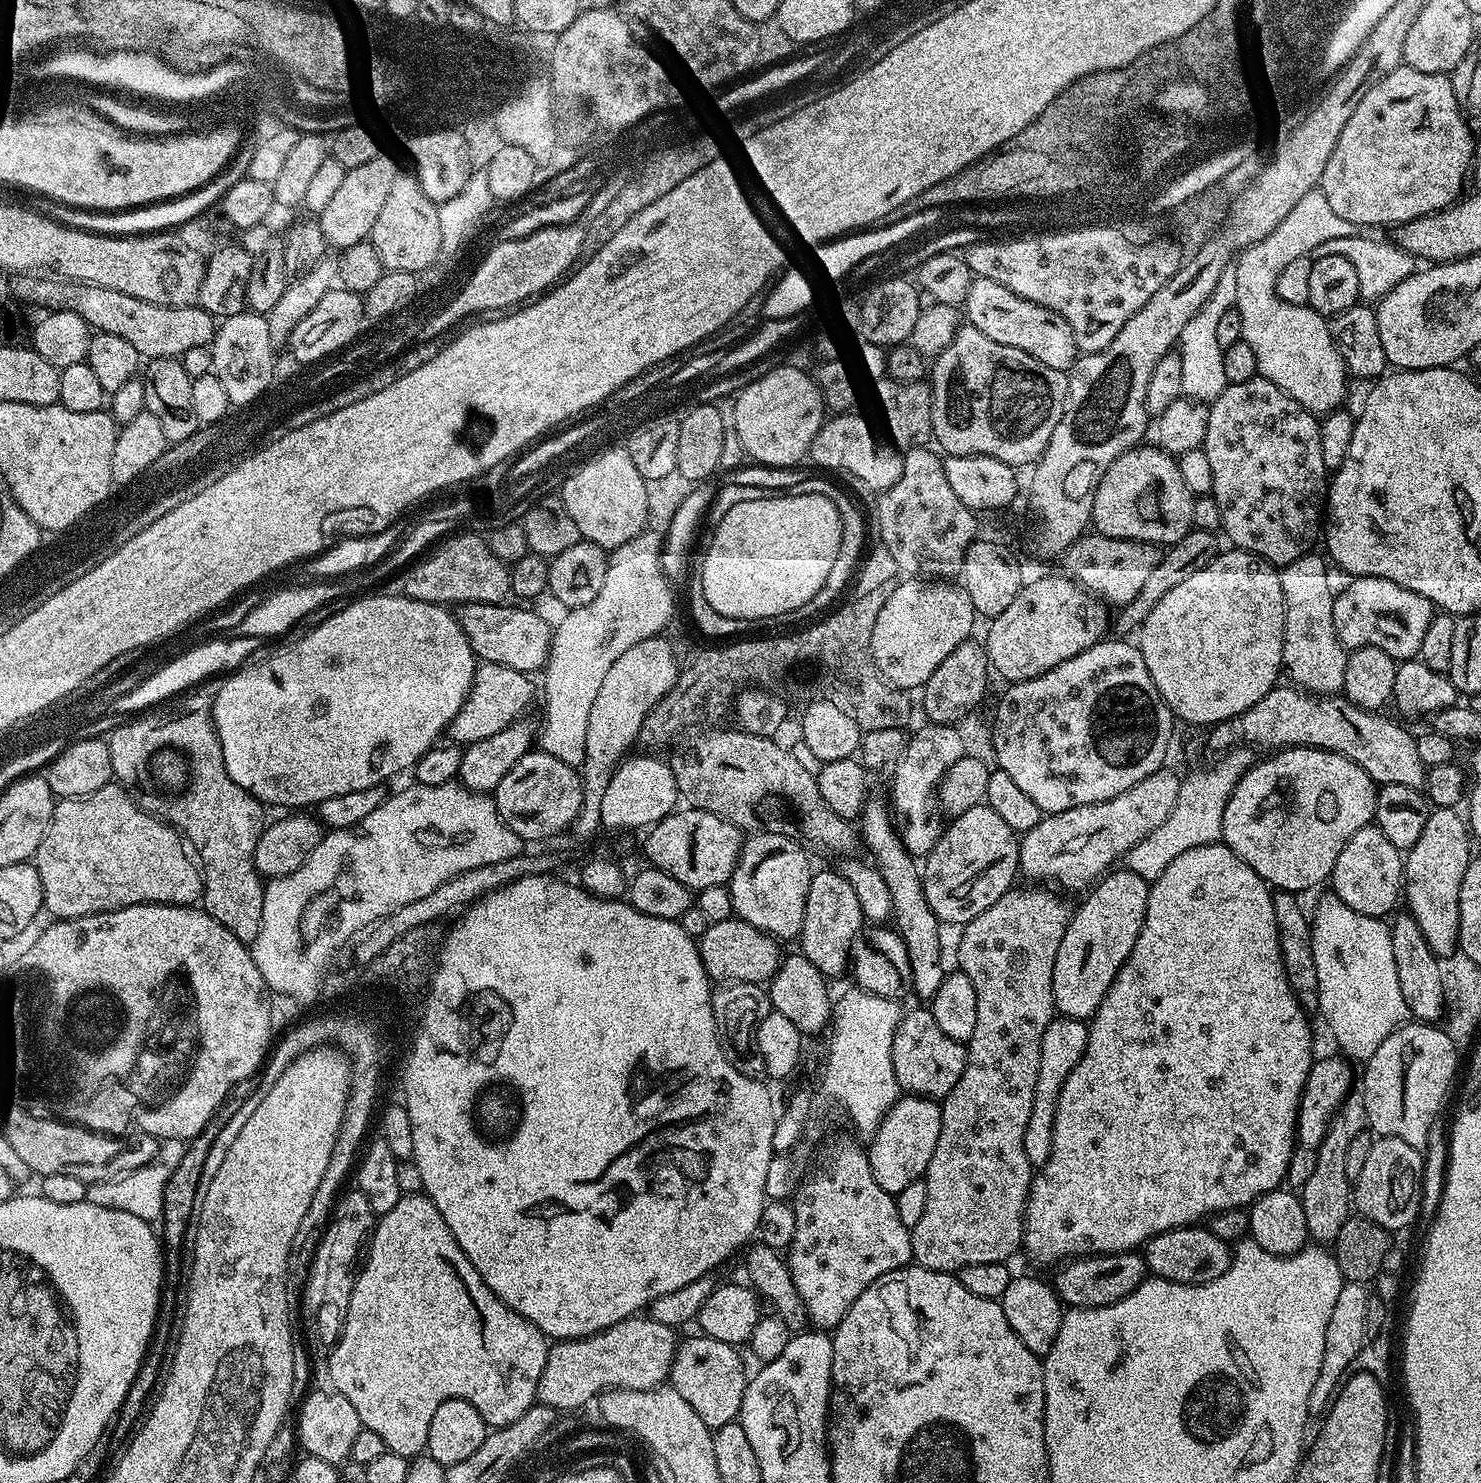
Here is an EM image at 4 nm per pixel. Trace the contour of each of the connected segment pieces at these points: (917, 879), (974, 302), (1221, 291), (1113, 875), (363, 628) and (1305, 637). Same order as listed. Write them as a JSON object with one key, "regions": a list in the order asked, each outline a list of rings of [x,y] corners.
{"regions":[[[[875,798],[864,802],[864,810],[858,817],[858,831],[862,837],[863,847],[868,848],[872,855],[871,863],[885,879],[886,887],[892,899],[893,919],[895,931],[904,939],[908,950],[908,957],[912,966],[912,992],[920,995],[921,1001],[928,1002],[934,994],[938,994],[938,986],[942,986],[946,975],[946,967],[940,961],[940,928],[942,922],[930,910],[924,893],[924,881],[918,871],[917,861],[908,847],[900,840],[900,833],[896,831],[894,817],[889,805]]],[[[981,276],[975,277],[962,308],[966,313],[967,323],[982,330],[986,338],[994,338],[994,342],[1002,342],[1002,346],[1014,346],[1014,350],[1026,350],[1026,354],[1038,358],[1038,362],[1046,362],[1050,370],[1067,373],[1075,366],[1078,349],[1076,335],[1070,322],[1066,322],[1062,314],[1046,306],[1038,306],[1022,298],[1014,290],[1008,290],[1006,286],[1002,286],[1002,282],[994,282]]],[[[1232,261],[1226,264],[1214,292],[1210,294],[1199,312],[1190,318],[1178,341],[1178,351],[1182,358],[1182,392],[1187,399],[1201,402],[1211,402],[1222,394],[1222,390],[1229,384],[1224,373],[1223,348],[1218,345],[1219,319],[1226,314],[1226,310],[1235,307],[1237,300],[1237,264]]],[[[1109,871],[1087,893],[1089,896],[1081,902],[1080,909],[1077,907],[1073,911],[1072,921],[1066,926],[1066,934],[1062,934],[1052,975],[1056,1012],[1061,1016],[1083,1021],[1091,1018],[1098,1010],[1102,998],[1106,998],[1118,970],[1126,958],[1130,958],[1134,942],[1138,942],[1150,884],[1133,872],[1116,871]]],[[[375,594],[375,596],[364,596],[361,600],[356,600],[353,604],[345,606],[341,612],[336,612],[333,616],[328,616],[321,622],[317,628],[312,628],[305,634],[301,640],[293,642],[289,648],[284,648],[273,651],[270,658],[266,658],[266,662],[258,662],[253,664],[251,662],[245,663],[239,670],[233,671],[231,675],[227,677],[228,680],[221,686],[217,692],[214,692],[212,696],[212,724],[216,728],[218,734],[218,742],[222,746],[222,758],[226,762],[226,774],[230,774],[230,778],[234,778],[234,782],[238,786],[242,786],[242,790],[246,790],[255,796],[257,800],[263,802],[265,805],[271,806],[271,804],[281,804],[284,810],[304,810],[309,806],[315,806],[321,804],[326,798],[338,798],[338,794],[350,794],[354,790],[366,790],[367,788],[379,788],[388,780],[391,776],[396,776],[399,772],[415,769],[416,764],[422,758],[422,754],[426,754],[432,747],[445,735],[446,729],[450,721],[454,718],[454,714],[458,714],[458,710],[463,706],[465,698],[468,697],[468,691],[472,685],[472,679],[476,673],[478,667],[478,657],[473,652],[470,642],[466,638],[466,634],[460,629],[460,623],[457,622],[455,615],[445,605],[431,604],[430,602],[422,602],[421,600],[411,600],[410,597],[402,595],[400,597],[384,597],[381,594]]],[[[1316,555],[1303,556],[1279,569],[1284,595],[1283,671],[1295,687],[1309,694],[1336,694],[1344,687],[1349,649],[1334,630],[1336,598],[1328,577],[1329,565],[1323,555]]]]}

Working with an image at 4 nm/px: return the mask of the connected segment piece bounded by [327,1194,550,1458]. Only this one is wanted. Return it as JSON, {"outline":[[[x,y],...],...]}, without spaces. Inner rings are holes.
{"outline":[[[404,1194],[401,1195],[398,1206],[394,1206],[394,1210],[390,1210],[375,1221],[370,1243],[366,1248],[366,1259],[359,1269],[356,1285],[350,1294],[350,1306],[346,1310],[344,1329],[340,1331],[340,1339],[327,1357],[328,1376],[332,1379],[331,1387],[341,1392],[350,1401],[350,1406],[358,1410],[361,1425],[374,1430],[374,1434],[378,1434],[378,1438],[386,1442],[388,1451],[415,1458],[419,1452],[423,1453],[427,1449],[428,1431],[430,1421],[434,1418],[434,1410],[438,1410],[438,1406],[442,1406],[442,1402],[447,1400],[470,1402],[470,1406],[474,1406],[474,1410],[482,1414],[482,1418],[492,1430],[518,1422],[518,1418],[522,1418],[522,1414],[526,1414],[526,1410],[530,1410],[533,1404],[537,1403],[536,1383],[542,1378],[542,1370],[546,1370],[549,1347],[549,1337],[540,1332],[538,1326],[510,1310],[510,1306],[506,1306],[506,1302],[499,1300],[494,1290],[490,1290],[490,1286],[482,1282],[482,1274],[474,1270],[474,1262],[466,1258],[462,1246],[458,1246],[454,1234],[450,1234],[450,1226],[446,1226],[446,1218],[438,1214],[438,1206],[434,1206],[430,1197],[423,1194],[418,1196]]]}

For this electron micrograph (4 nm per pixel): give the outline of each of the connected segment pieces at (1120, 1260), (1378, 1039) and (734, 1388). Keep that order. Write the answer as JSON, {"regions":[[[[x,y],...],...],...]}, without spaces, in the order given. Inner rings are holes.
{"regions":[[[[1139,1251],[1111,1252],[1105,1256],[1072,1258],[1059,1269],[1054,1287],[1057,1296],[1068,1308],[1110,1306],[1129,1296],[1149,1275],[1148,1265]]],[[[1327,894],[1316,904],[1316,909],[1311,909],[1310,923],[1312,926],[1312,949],[1314,950],[1314,966],[1318,969],[1318,1002],[1320,1007],[1318,1009],[1319,1015],[1324,1015],[1324,1020],[1328,1023],[1328,1028],[1332,1031],[1332,1036],[1336,1039],[1336,1044],[1341,1053],[1349,1061],[1367,1062],[1374,1054],[1374,1050],[1378,1050],[1378,1046],[1382,1046],[1382,1042],[1386,1042],[1389,1034],[1399,1028],[1401,1024],[1409,1019],[1408,1008],[1406,1001],[1402,998],[1401,987],[1398,984],[1398,969],[1394,962],[1394,946],[1391,945],[1392,929],[1379,916],[1367,916],[1366,914],[1358,914],[1358,910],[1350,910],[1350,906],[1346,906],[1346,902],[1342,902],[1335,894]]],[[[703,1334],[695,1335],[677,1347],[670,1373],[670,1387],[686,1398],[694,1414],[698,1414],[708,1428],[715,1430],[733,1423],[739,1417],[749,1377],[744,1376],[744,1364],[733,1345]]]]}

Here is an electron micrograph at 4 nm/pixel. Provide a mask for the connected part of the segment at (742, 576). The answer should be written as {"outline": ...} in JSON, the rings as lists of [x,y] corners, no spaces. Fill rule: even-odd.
{"outline":[[[776,494],[772,498],[739,502],[715,525],[712,541],[704,552],[698,576],[702,580],[705,596],[714,610],[726,618],[751,622],[768,620],[771,616],[784,616],[787,612],[799,613],[806,602],[822,590],[834,558],[838,558],[838,546],[842,542],[842,524],[834,502],[818,494]]]}

